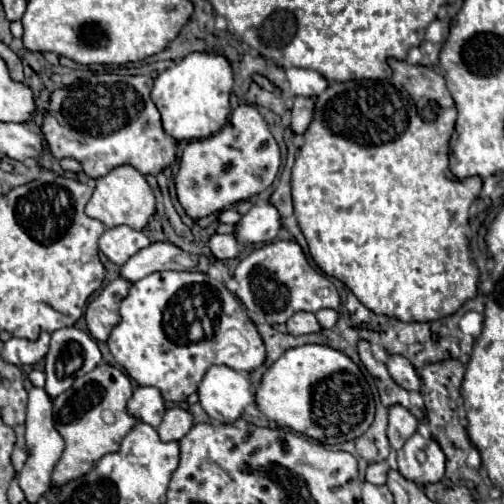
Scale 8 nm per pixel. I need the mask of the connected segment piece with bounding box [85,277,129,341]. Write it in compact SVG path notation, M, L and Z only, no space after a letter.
M119 277L109 285L105 285L103 291L89 301L85 311L85 321L93 339L107 341L113 325L119 321L117 309L127 291L129 291L129 281Z

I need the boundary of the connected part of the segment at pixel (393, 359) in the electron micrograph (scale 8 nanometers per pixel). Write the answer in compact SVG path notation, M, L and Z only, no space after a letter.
M391 355L391 357L387 357L385 365L387 365L387 371L397 385L401 385L407 391L419 391L421 379L419 379L415 367L405 357Z

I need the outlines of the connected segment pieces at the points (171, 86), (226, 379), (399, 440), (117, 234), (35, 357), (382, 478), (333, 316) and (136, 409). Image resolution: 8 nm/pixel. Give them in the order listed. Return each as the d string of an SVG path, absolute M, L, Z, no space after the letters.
M191 53L189 57L177 61L173 67L165 69L153 85L151 99L161 113L163 131L177 141L195 141L209 137L225 125L229 107L229 95L233 87L231 65L221 55Z
M213 365L203 375L197 395L205 413L219 423L233 423L243 409L255 401L259 383L249 383L249 373Z
M403 405L389 407L389 427L387 437L393 449L401 449L403 443L417 431L417 417Z
M117 225L107 229L101 239L99 239L99 249L103 255L117 263L123 265L131 255L135 255L139 249L147 247L151 241L137 229L131 229L127 225Z
M41 333L37 341L27 341L19 337L11 337L3 343L1 357L13 365L33 365L45 357L49 351L49 333Z
M385 461L381 463L371 463L367 467L367 473L365 473L365 481L373 483L373 485L383 485L387 481L387 471L389 471L389 465Z
M321 309L321 311L315 313L315 317L317 317L317 321L319 321L319 325L323 329L331 329L337 323L339 311L335 311L335 309Z
M135 387L131 399L127 401L127 413L137 421L157 427L165 413L165 401L159 389L153 387Z

